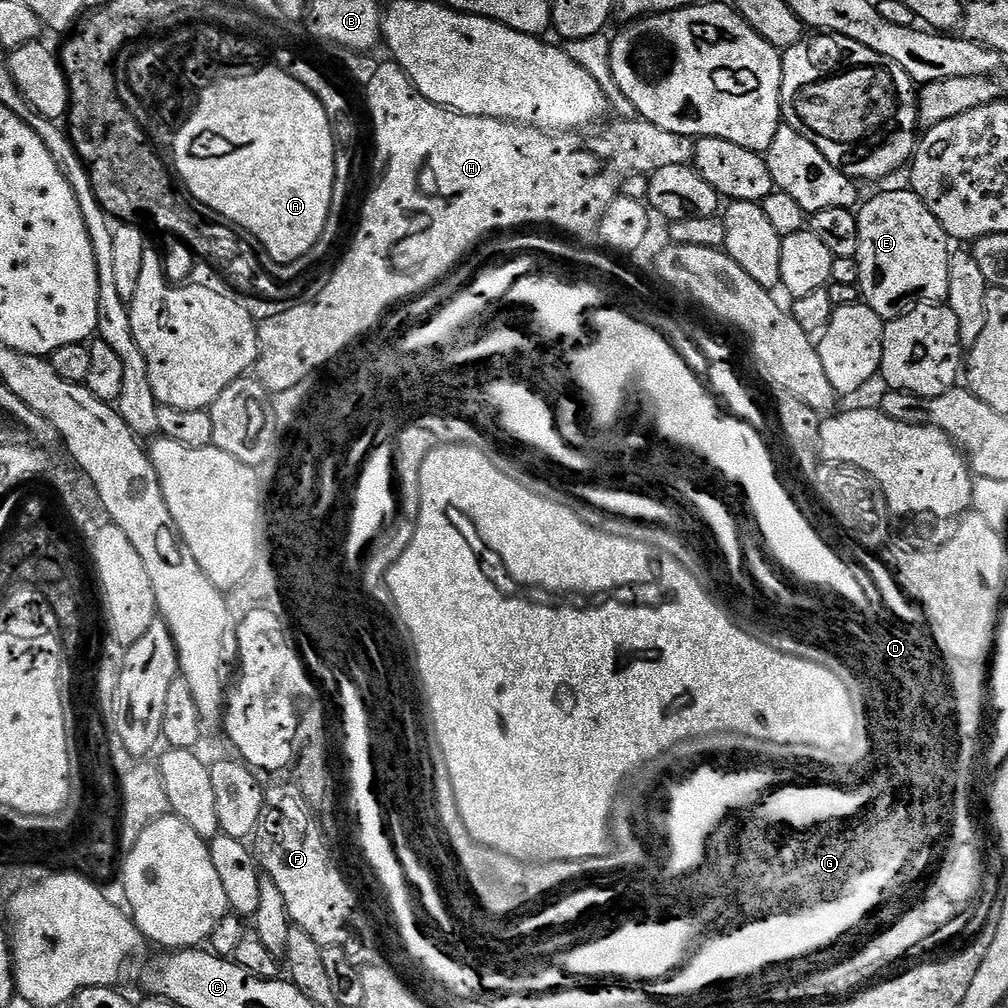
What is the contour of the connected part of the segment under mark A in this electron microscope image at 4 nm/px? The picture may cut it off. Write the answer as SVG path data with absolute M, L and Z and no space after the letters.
M283 67L276 72L264 72L264 76L252 76L252 80L232 80L229 84L219 84L216 88L208 88L208 92L204 92L204 100L200 100L200 112L196 112L192 124L188 124L188 128L184 128L184 133L180 136L180 144L176 144L176 156L180 156L180 164L174 169L174 172L179 183L186 189L187 195L195 203L209 208L213 212L226 214L226 218L230 218L242 230L248 230L250 235L258 238L258 242L263 248L263 255L273 265L288 264L284 266L292 266L303 261L307 257L304 255L323 238L324 227L328 224L328 215L334 211L332 202L334 178L336 177L334 134L330 126L330 118L326 114L322 102L318 102L315 94L306 90L306 86L302 86L302 82L295 80Z

